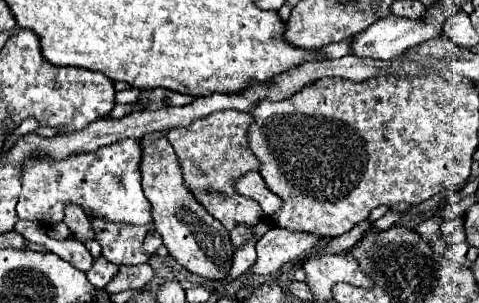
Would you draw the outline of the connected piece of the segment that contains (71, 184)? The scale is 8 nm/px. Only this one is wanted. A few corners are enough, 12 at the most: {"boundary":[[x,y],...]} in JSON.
{"boundary":[[140,140],[22,170],[18,218],[152,224]]}

